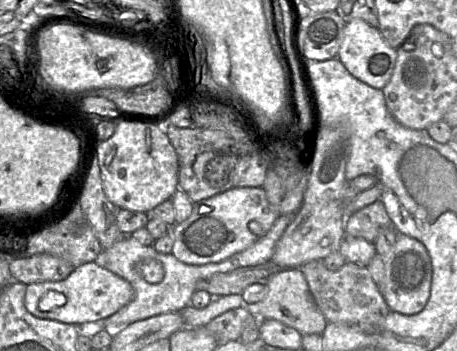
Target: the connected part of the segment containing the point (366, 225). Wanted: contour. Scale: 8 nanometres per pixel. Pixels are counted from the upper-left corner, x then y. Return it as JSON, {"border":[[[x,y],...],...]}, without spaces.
{"border":[[[378,199],[346,218],[345,234],[374,243],[384,227],[393,225],[383,202]]]}

